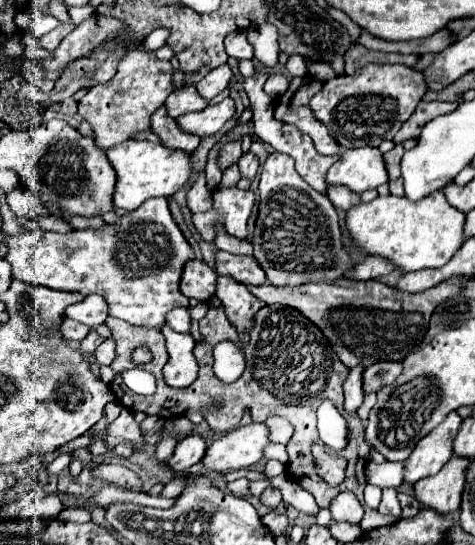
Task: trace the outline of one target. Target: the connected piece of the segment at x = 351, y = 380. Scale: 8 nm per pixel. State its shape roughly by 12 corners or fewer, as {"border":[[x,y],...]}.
{"border":[[363,367],[345,379],[345,411],[363,403]]}

